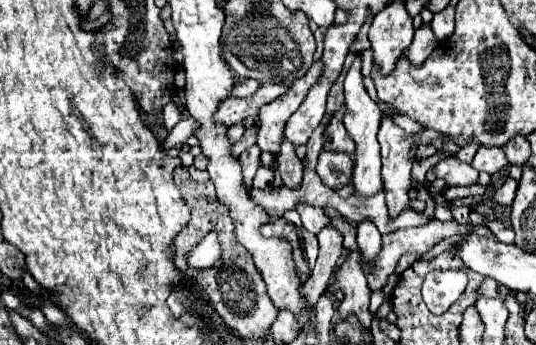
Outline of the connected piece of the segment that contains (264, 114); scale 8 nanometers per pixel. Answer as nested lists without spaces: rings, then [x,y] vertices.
[[[313,62],[313,66],[307,70],[307,74],[303,78],[295,80],[281,98],[259,108],[259,114],[257,114],[257,126],[259,126],[257,146],[261,150],[269,150],[273,154],[275,154],[275,150],[279,150],[279,142],[283,138],[285,122],[299,108],[307,90],[315,82],[315,78],[319,78],[319,70],[321,70],[321,62]]]

